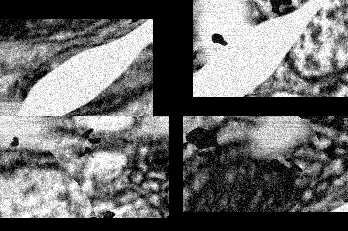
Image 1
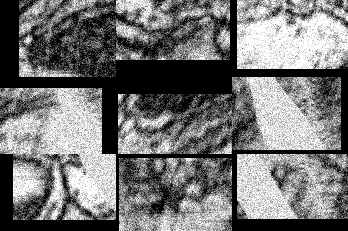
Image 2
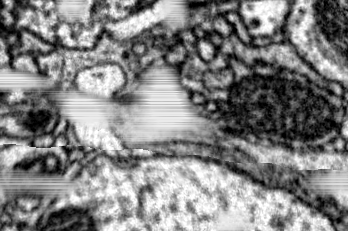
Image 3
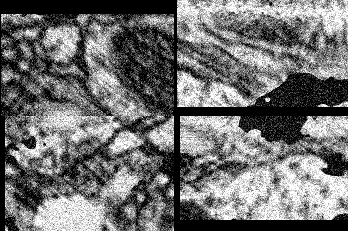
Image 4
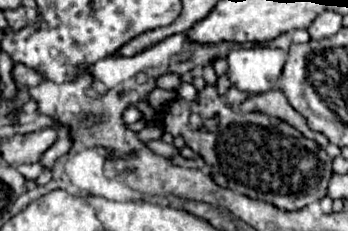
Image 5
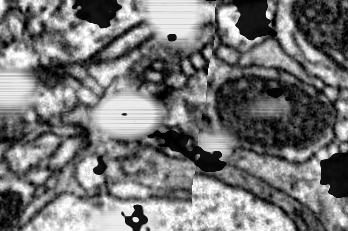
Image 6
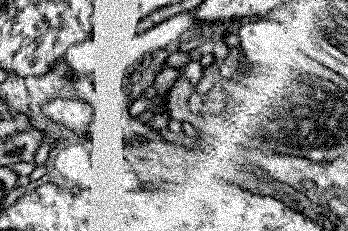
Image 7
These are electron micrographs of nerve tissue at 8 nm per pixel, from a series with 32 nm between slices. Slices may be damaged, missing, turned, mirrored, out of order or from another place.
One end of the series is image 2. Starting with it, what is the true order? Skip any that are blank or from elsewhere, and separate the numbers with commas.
2, 6, 5, 7, 3, 1, 4

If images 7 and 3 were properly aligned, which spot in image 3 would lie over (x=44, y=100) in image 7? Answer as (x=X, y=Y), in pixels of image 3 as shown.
(x=83, y=69)

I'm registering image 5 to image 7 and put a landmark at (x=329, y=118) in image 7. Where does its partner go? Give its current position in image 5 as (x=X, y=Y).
(x=289, y=165)

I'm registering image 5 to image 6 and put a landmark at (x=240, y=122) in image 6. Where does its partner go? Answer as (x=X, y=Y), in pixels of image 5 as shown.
(x=237, y=166)

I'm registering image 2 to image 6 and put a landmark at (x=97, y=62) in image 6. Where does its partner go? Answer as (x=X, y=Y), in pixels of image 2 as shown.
(x=139, y=37)

